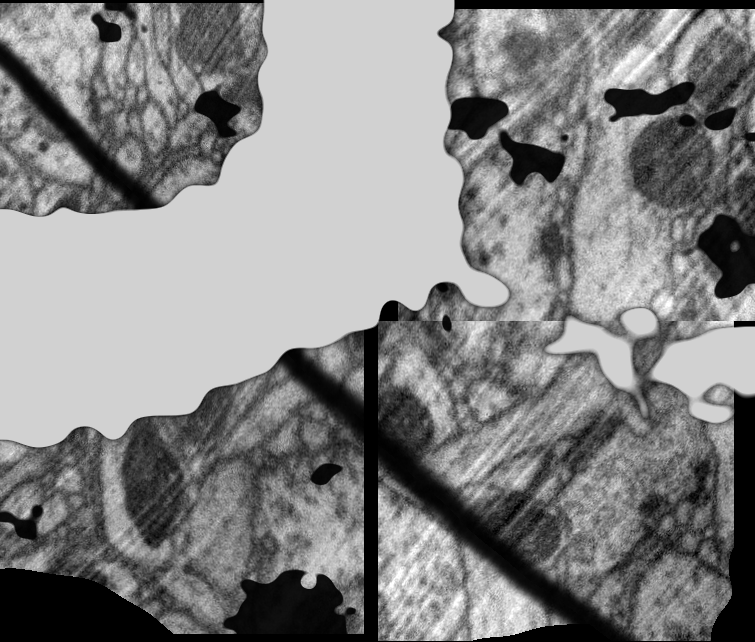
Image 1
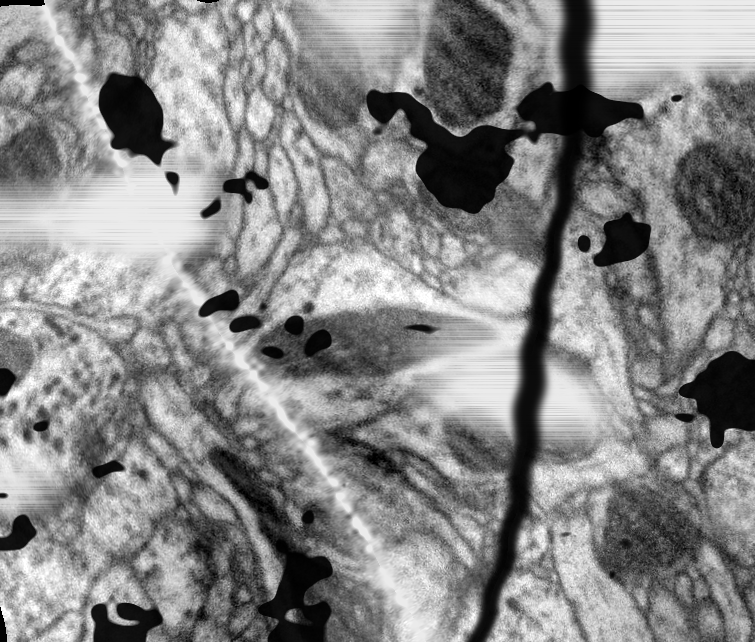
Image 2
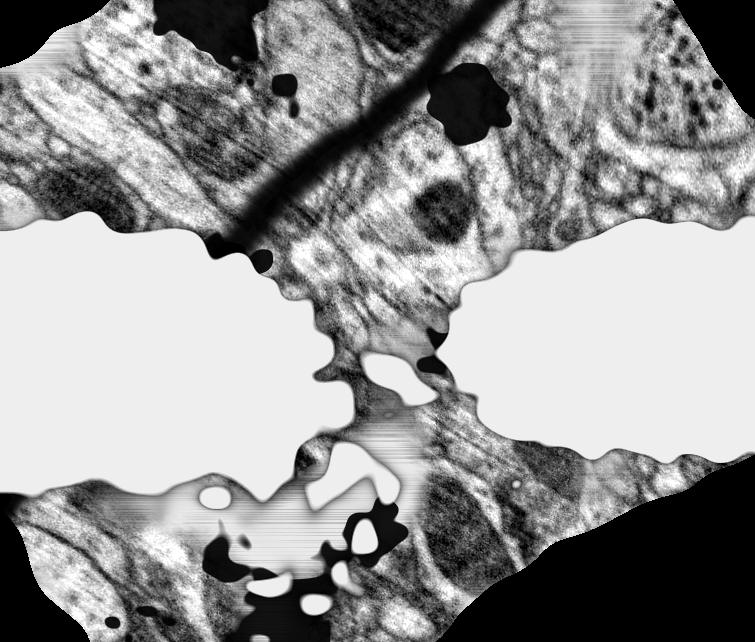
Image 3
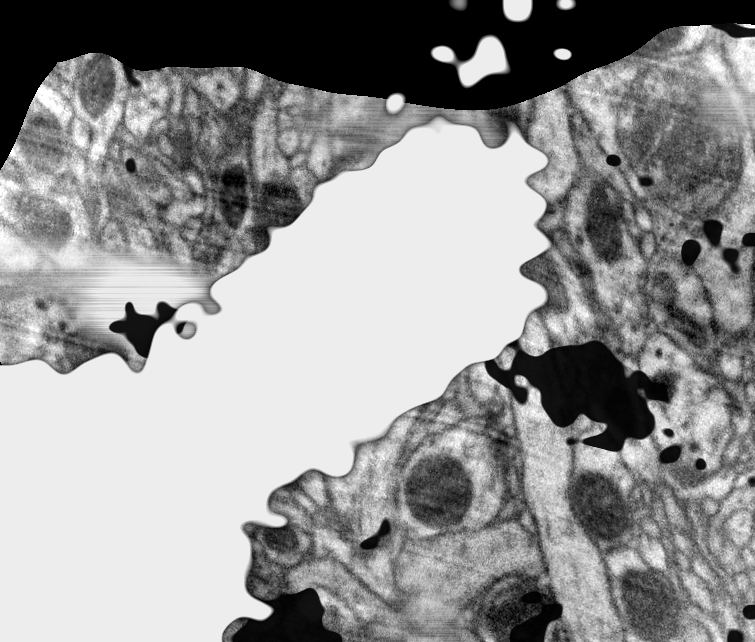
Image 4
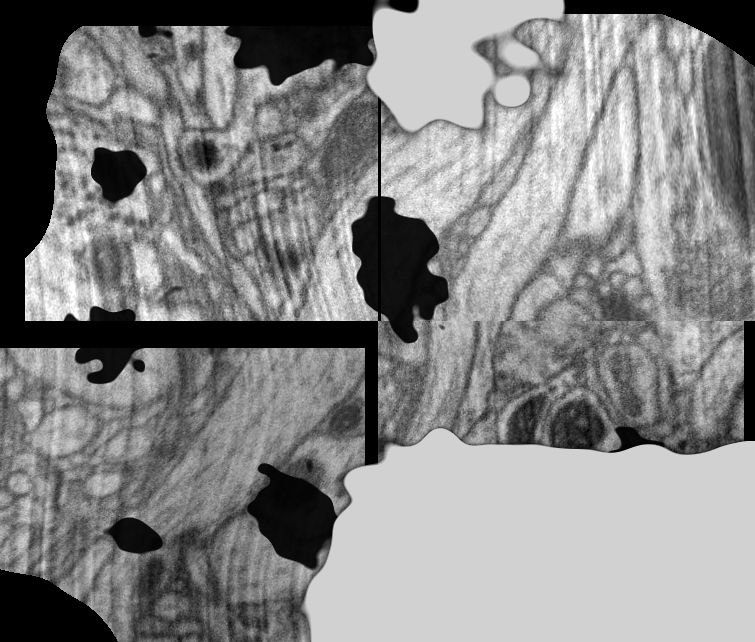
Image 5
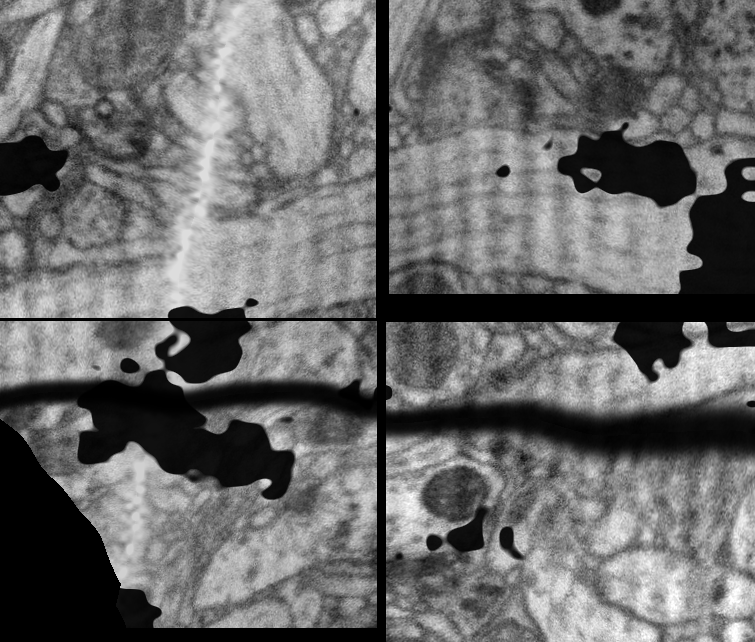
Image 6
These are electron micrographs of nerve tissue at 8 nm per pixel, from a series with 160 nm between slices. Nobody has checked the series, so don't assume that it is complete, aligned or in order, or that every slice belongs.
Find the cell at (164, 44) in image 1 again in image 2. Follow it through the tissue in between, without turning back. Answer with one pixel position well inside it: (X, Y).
(275, 83)

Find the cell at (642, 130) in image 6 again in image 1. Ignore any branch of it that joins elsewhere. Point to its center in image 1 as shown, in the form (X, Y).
(155, 127)

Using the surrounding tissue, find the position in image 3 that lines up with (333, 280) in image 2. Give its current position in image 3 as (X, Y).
(454, 282)

